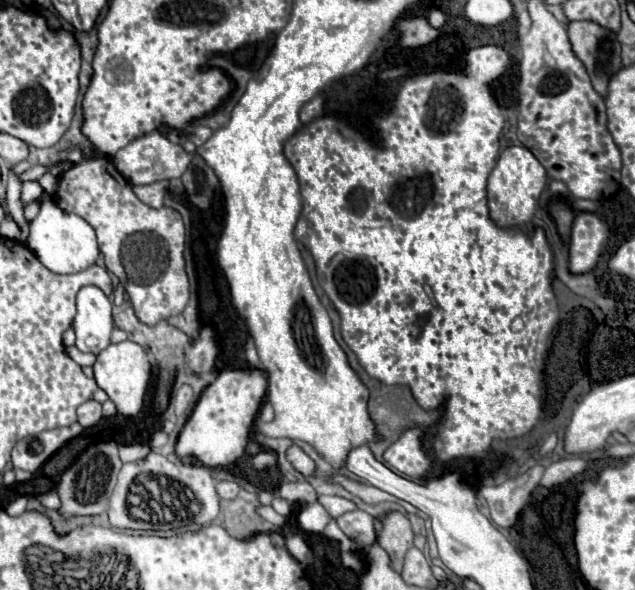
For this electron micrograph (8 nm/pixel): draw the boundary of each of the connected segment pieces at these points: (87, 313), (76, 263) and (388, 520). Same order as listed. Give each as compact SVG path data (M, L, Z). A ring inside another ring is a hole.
M84 286L76 296L76 348L80 352L100 354L110 344L112 300L98 286Z
M46 198L40 206L38 216L30 222L30 248L38 260L56 274L74 274L92 266L100 254L96 244L94 228L80 216L64 212L52 198Z
M386 512L378 516L382 524L382 532L378 534L378 544L388 552L392 560L392 568L400 572L406 552L412 548L412 528L408 518L402 512Z

